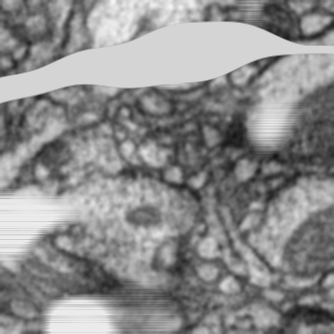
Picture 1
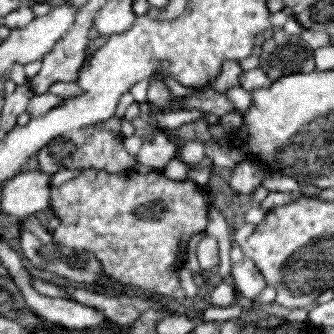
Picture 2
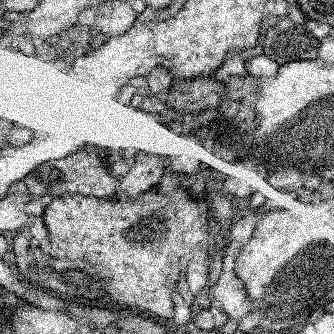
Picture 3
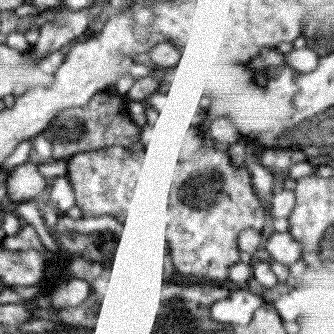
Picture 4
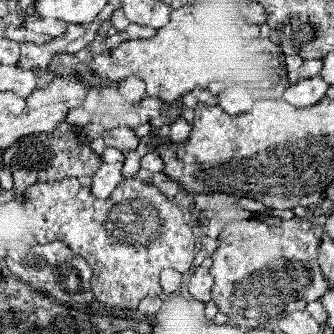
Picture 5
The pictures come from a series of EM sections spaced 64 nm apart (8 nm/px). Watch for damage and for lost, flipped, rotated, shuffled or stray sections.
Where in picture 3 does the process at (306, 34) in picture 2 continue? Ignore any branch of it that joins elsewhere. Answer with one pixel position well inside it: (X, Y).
(321, 30)

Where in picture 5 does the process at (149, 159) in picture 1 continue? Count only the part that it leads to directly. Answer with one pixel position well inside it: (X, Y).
(109, 176)

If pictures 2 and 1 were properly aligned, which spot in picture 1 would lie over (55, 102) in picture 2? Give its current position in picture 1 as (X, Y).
(45, 106)

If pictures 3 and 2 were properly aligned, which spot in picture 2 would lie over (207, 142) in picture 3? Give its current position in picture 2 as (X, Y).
(205, 145)

